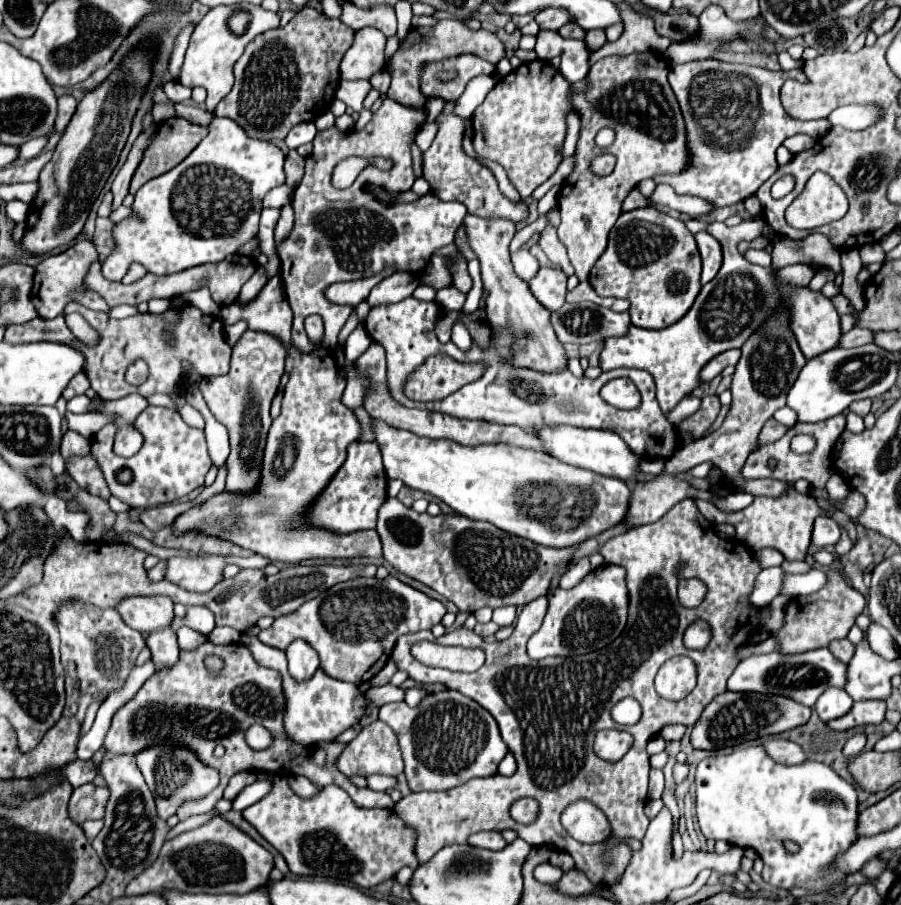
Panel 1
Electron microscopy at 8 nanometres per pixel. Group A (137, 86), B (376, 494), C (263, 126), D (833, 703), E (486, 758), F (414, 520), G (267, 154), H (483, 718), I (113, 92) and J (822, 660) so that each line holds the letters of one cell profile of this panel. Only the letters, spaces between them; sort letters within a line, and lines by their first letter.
A I
B
C
D
E H
F
G
J

